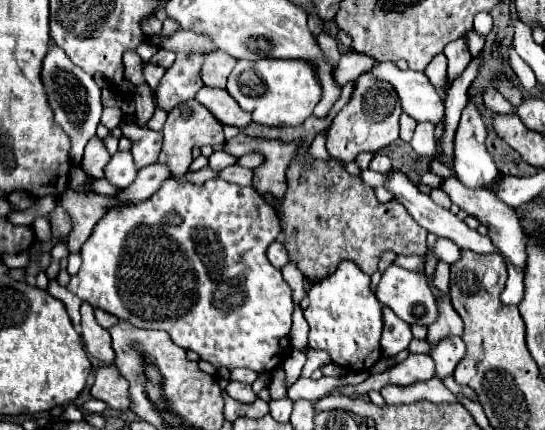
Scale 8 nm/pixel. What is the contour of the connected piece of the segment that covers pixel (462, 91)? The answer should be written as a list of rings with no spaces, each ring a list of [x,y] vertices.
[[[476,56],[470,66],[462,72],[460,78],[456,78],[448,90],[448,100],[446,100],[446,136],[444,136],[444,152],[442,156],[452,158],[454,150],[452,150],[452,140],[454,140],[454,132],[458,128],[458,120],[460,114],[464,110],[464,106],[468,104],[468,88],[472,84],[472,80],[476,78],[480,66],[480,56]]]

